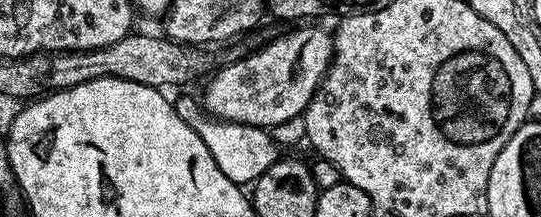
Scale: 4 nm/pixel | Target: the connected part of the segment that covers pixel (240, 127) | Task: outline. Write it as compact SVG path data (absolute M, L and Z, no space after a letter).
M190 95L174 97L172 102L178 117L202 139L218 164L219 170L231 182L239 185L253 184L280 159L280 153L278 153L280 147L263 126L215 118L204 109L203 104L197 98L195 100Z

